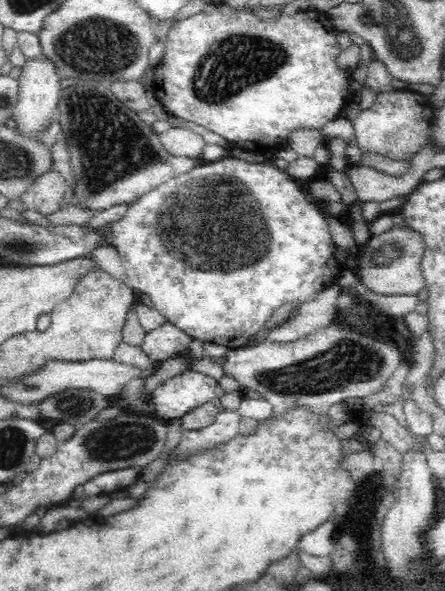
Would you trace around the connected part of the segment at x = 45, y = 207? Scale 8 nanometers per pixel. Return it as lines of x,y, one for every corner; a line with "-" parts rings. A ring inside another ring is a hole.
49,171
35,179
34,183
19,197
27,210
36,211
42,217
59,209
59,203
68,195
68,183
59,171

